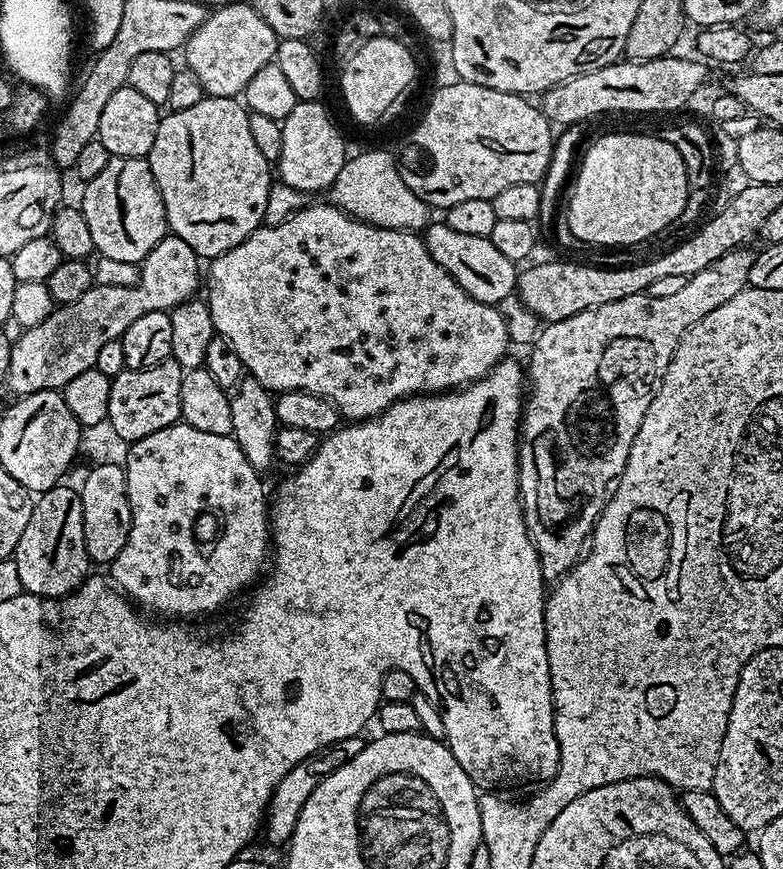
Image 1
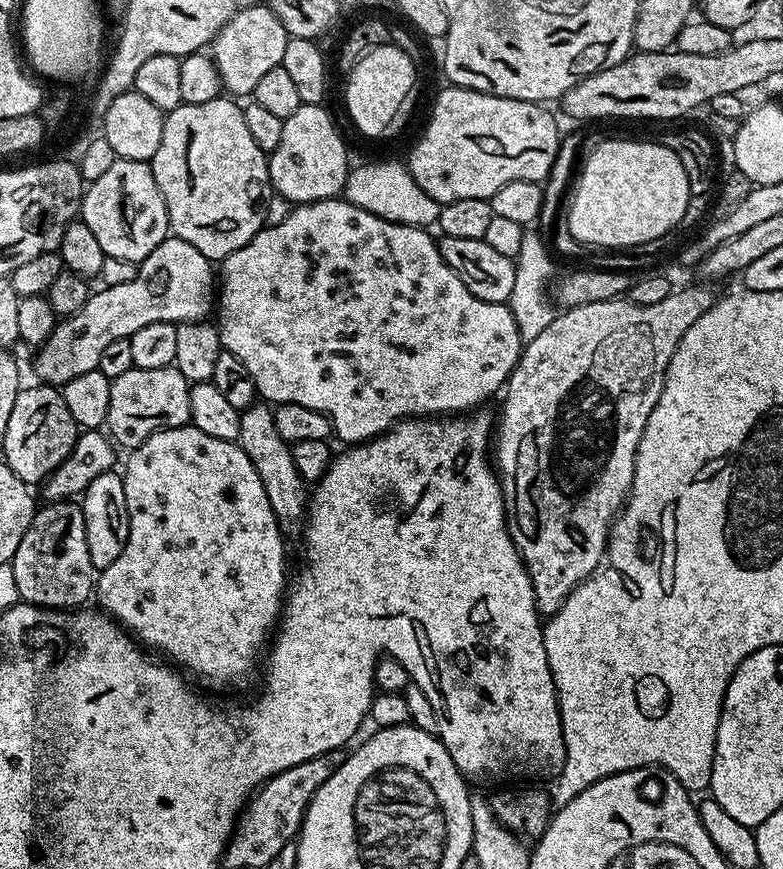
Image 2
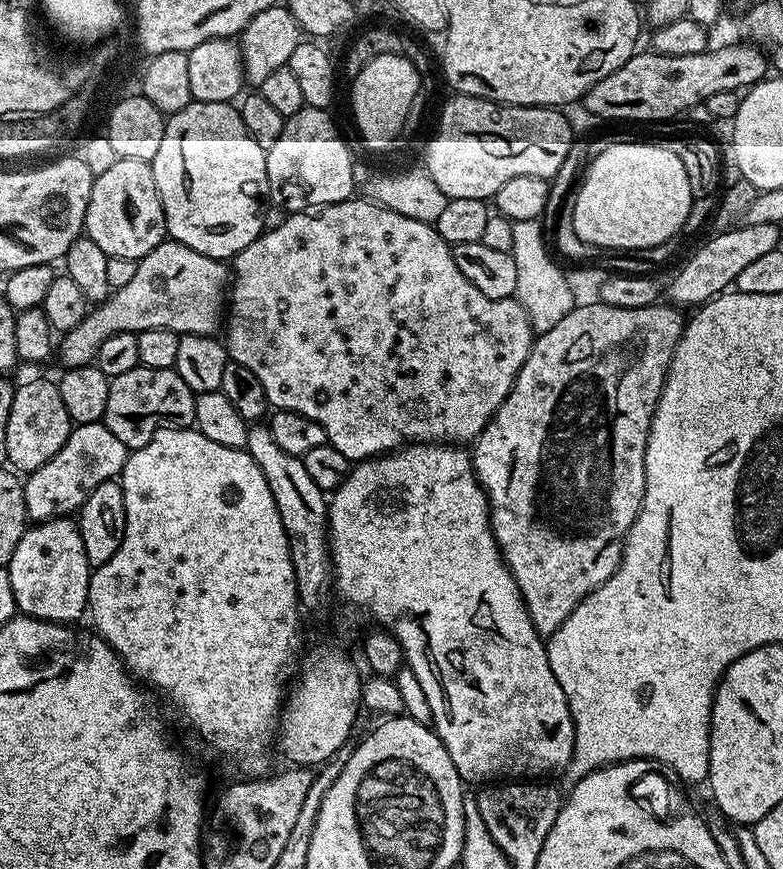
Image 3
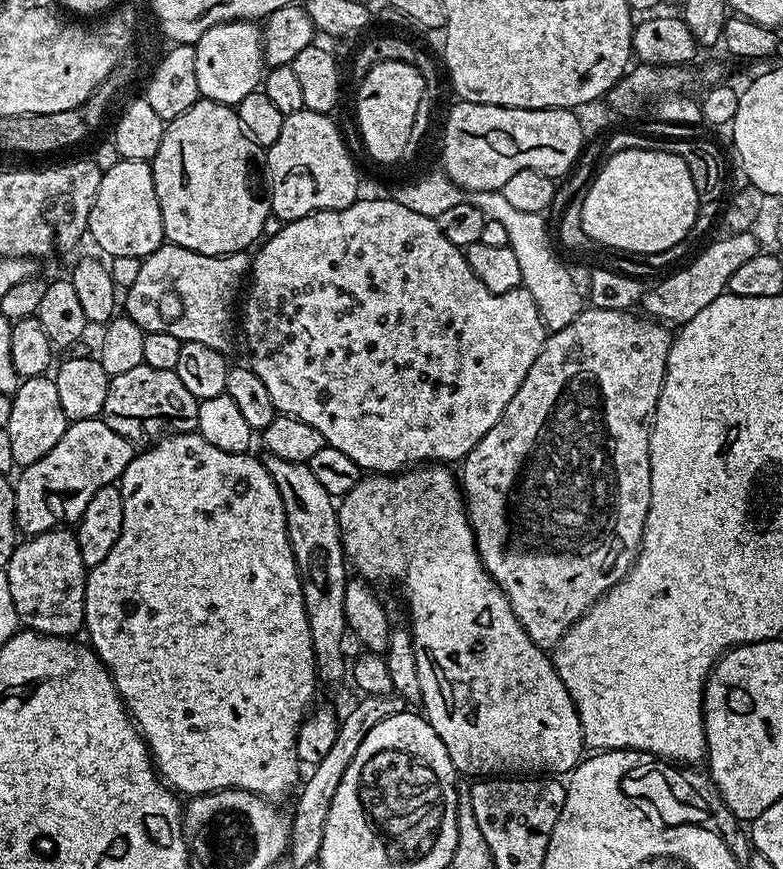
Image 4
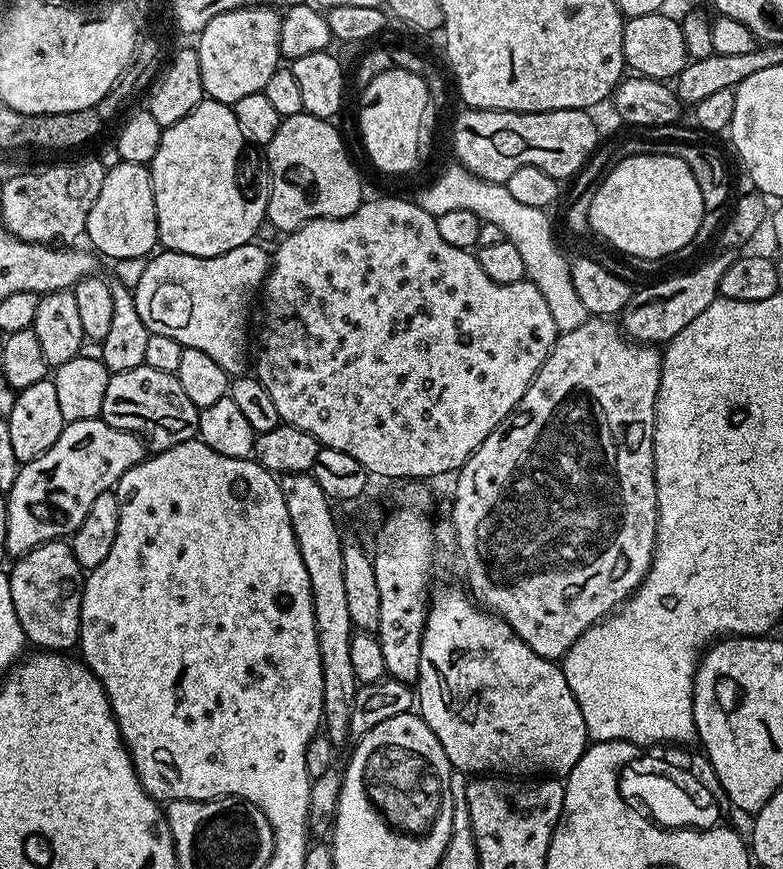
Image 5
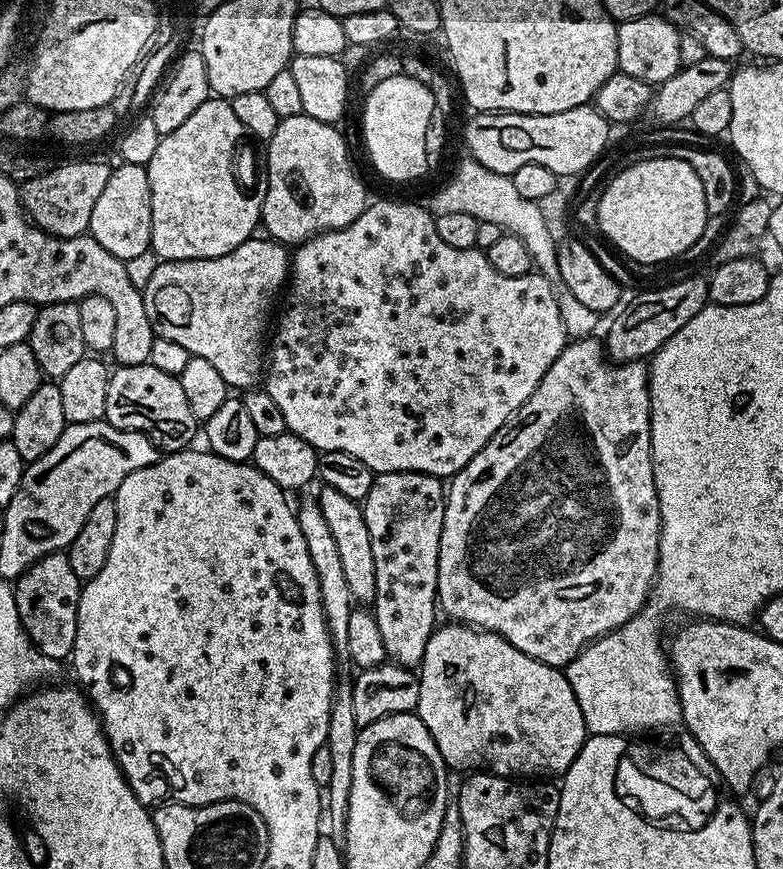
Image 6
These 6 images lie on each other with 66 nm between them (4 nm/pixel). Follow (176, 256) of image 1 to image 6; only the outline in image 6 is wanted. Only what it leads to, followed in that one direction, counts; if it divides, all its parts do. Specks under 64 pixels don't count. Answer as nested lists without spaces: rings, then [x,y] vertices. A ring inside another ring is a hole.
[[[253,238],[242,242],[242,246],[238,246],[234,250],[230,250],[230,254],[222,254],[218,258],[206,258],[205,260],[166,260],[157,263],[154,274],[150,274],[150,282],[146,282],[143,288],[144,301],[146,302],[146,318],[150,318],[150,326],[156,331],[157,336],[162,338],[170,338],[170,342],[178,342],[178,346],[188,352],[189,356],[197,356],[198,358],[206,358],[206,362],[211,362],[214,370],[218,370],[218,374],[222,374],[222,378],[228,383],[229,389],[247,390],[255,388],[261,383],[262,373],[266,368],[266,332],[264,336],[264,316],[268,316],[272,312],[272,303],[276,300],[276,295],[285,291],[290,275],[290,252],[285,245],[279,240],[271,238]]]

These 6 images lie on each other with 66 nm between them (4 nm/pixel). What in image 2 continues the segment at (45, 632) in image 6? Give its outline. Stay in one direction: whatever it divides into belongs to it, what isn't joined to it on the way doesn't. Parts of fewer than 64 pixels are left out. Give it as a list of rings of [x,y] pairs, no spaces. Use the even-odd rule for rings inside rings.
[[[75,499],[45,503],[30,522],[26,534],[22,534],[22,542],[14,554],[11,566],[14,570],[14,582],[18,582],[18,594],[23,603],[57,610],[76,610],[87,605],[84,603],[87,602],[88,596],[90,600],[93,595],[98,569],[94,562],[90,562],[90,550],[86,546],[83,507]]]

